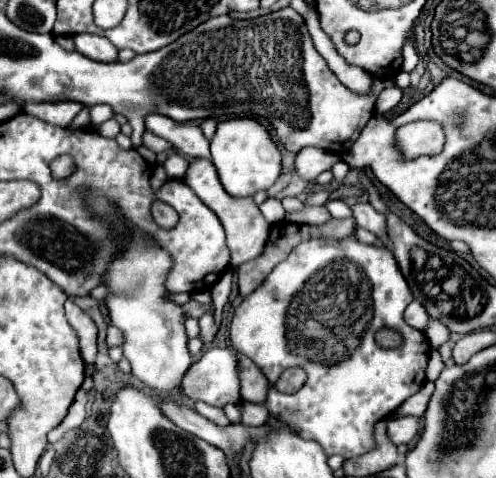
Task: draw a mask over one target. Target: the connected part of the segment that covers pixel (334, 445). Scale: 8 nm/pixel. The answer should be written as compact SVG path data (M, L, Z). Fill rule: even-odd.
M353 237L343 241L309 239L297 245L291 255L269 273L263 285L241 301L229 325L229 339L233 349L247 355L269 379L271 389L265 405L279 423L303 439L317 441L329 457L341 455L345 459L355 459L375 447L375 423L399 409L401 403L425 383L431 345L423 333L403 321L403 311L411 301L413 295L409 285L401 277L389 249L363 245ZM381 329L397 331L403 343L395 349L377 345L375 333ZM291 367L301 367L307 373L303 387L293 395L275 391L273 385L279 375Z

